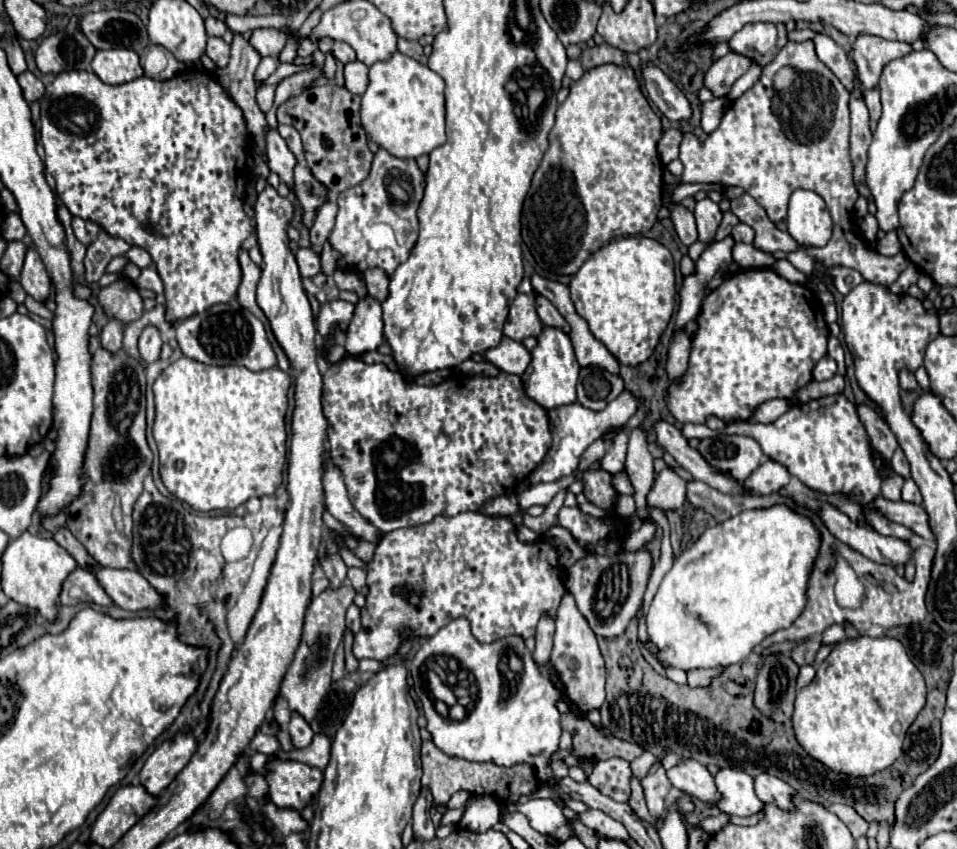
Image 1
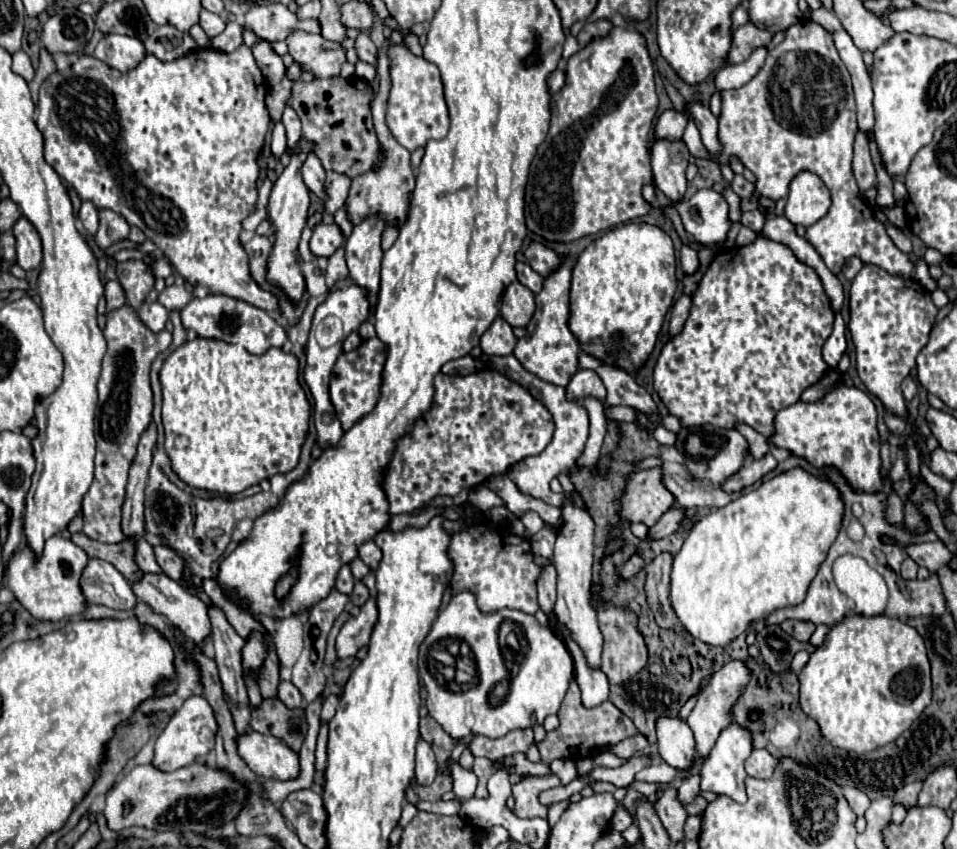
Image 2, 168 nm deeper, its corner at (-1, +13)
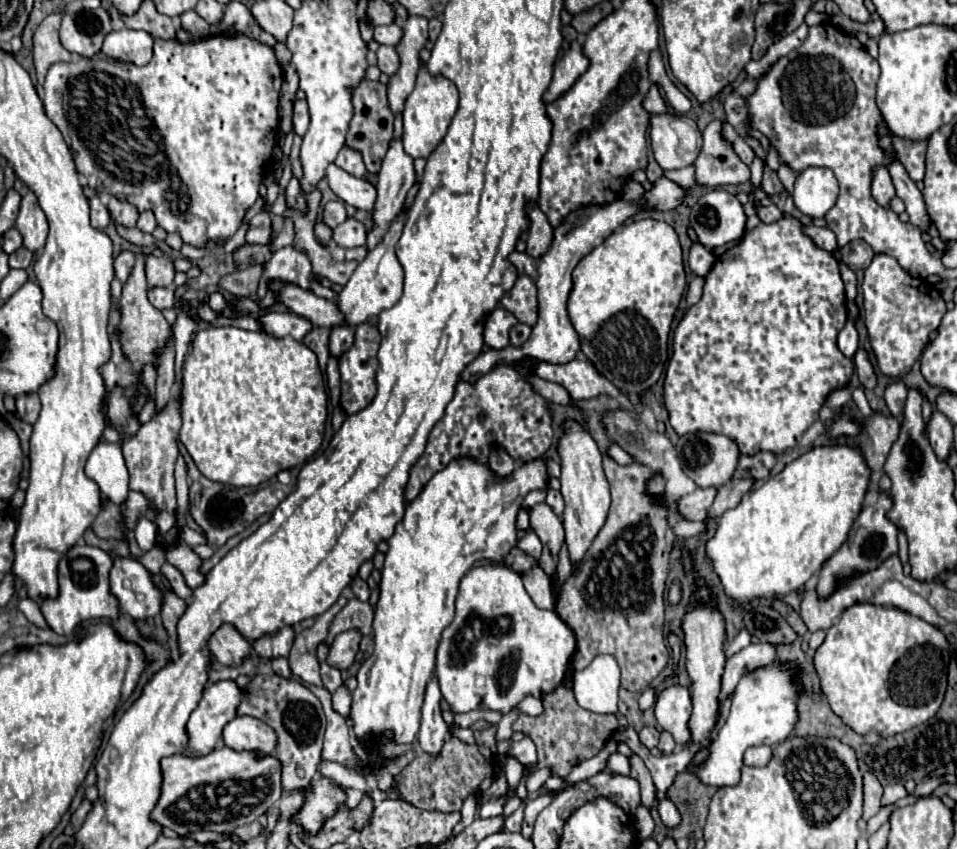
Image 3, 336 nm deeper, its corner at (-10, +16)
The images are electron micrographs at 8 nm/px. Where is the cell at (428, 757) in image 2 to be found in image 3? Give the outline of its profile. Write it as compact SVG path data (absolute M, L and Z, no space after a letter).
M432 678L426 688L426 698L422 706L422 724L418 732L418 746L432 758L436 758L442 752L448 732L448 726L440 714L438 700L440 700L440 688L436 684L436 678Z

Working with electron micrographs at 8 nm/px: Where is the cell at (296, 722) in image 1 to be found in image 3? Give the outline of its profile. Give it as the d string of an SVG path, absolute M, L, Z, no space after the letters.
M276 658L276 660L272 660L272 668L274 668L274 672L278 676L282 676L286 680L292 678L292 672L290 672L290 666L288 666L288 658Z

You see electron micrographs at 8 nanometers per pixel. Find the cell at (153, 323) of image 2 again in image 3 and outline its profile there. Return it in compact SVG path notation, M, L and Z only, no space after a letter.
M154 288L148 292L148 300L158 310L174 308L174 290L172 288Z

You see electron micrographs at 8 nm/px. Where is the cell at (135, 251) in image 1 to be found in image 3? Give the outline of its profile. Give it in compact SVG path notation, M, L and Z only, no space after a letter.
M142 212L142 214L140 214L140 218L138 218L138 228L140 228L142 232L152 234L152 232L154 232L154 228L156 228L154 214L152 214L152 212Z

